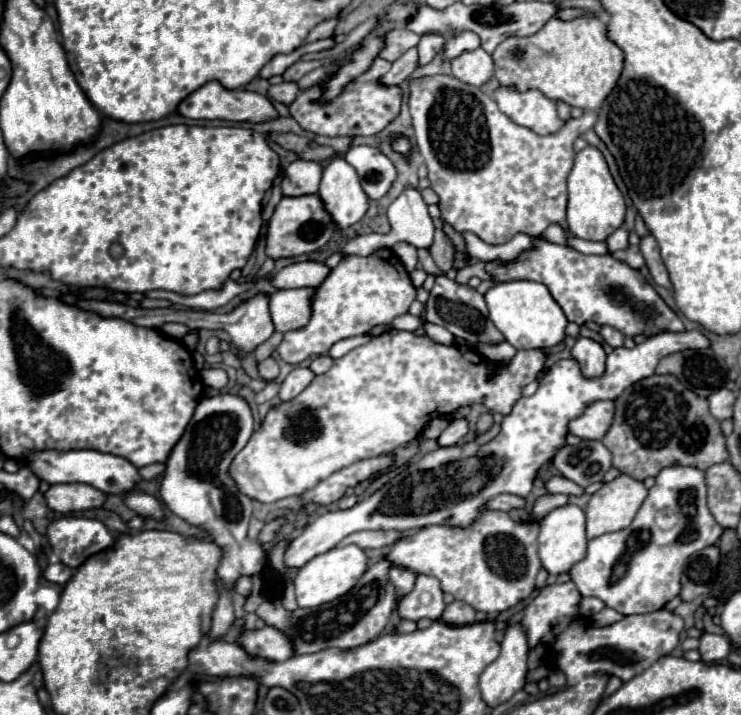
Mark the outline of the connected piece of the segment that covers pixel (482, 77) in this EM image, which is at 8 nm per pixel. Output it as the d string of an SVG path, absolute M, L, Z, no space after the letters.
M481 47L473 51L463 51L451 61L453 77L469 85L483 85L493 75L493 61Z

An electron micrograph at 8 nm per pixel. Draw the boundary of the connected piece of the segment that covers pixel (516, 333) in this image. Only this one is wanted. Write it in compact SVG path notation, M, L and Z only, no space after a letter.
M535 281L495 283L485 293L485 301L489 307L491 321L505 335L507 343L511 343L515 349L553 347L561 343L565 337L567 317L543 283L535 283Z

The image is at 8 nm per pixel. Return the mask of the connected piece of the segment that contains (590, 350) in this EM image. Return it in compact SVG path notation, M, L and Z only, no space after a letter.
M579 337L575 347L571 349L571 355L579 363L581 373L585 377L595 379L595 377L601 377L605 373L605 351L597 341Z

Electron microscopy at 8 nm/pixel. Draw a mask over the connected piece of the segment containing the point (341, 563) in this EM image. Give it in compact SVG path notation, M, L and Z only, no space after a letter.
M357 545L335 547L335 549L331 549L331 551L323 553L323 555L313 557L295 575L295 595L297 595L299 607L323 605L327 601L333 601L333 599L345 595L359 581L359 577L365 571L367 571L367 555Z

